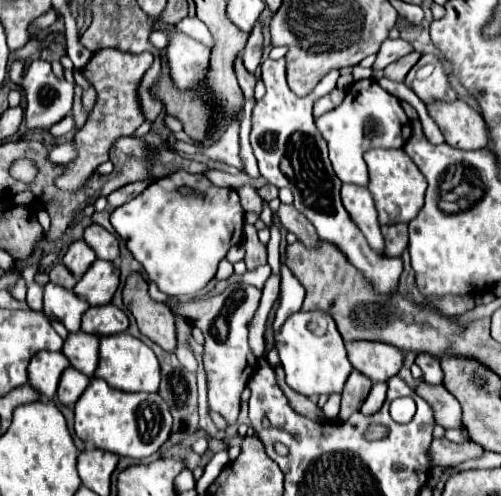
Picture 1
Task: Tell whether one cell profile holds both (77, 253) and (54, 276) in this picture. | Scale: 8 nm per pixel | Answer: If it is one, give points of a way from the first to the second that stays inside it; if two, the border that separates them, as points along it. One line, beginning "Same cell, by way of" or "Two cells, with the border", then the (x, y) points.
Two cells, with the border (59, 260), (74, 274), (74, 277), (76, 277), (77, 280)

